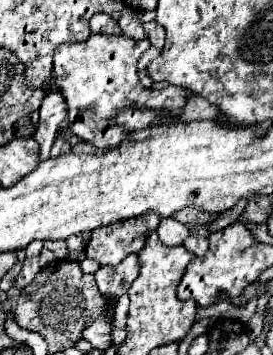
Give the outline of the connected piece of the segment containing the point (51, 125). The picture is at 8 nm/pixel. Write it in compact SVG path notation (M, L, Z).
M58 89L44 95L38 115L40 119L38 119L34 139L40 143L40 161L46 161L50 157L50 147L56 139L56 131L66 119L66 101L62 99L62 93Z

